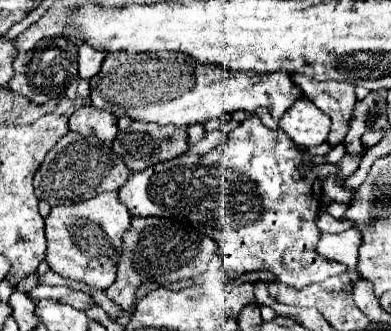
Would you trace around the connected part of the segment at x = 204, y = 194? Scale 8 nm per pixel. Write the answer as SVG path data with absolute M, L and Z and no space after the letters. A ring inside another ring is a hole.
M249 115L227 139L205 155L183 155L157 163L149 169L131 173L127 183L119 189L119 201L127 205L131 215L145 217L167 217L187 221L209 237L215 237L225 269L247 273L247 271L271 271L281 283L295 289L305 285L325 281L329 275L345 271L345 265L329 261L317 255L315 245L319 239L319 227L315 219L321 211L321 185L327 175L337 175L339 179L351 177L359 167L359 157L345 155L343 163L329 165L323 157L313 157L307 151L293 147L291 139L283 131L273 131L261 123L257 115Z

